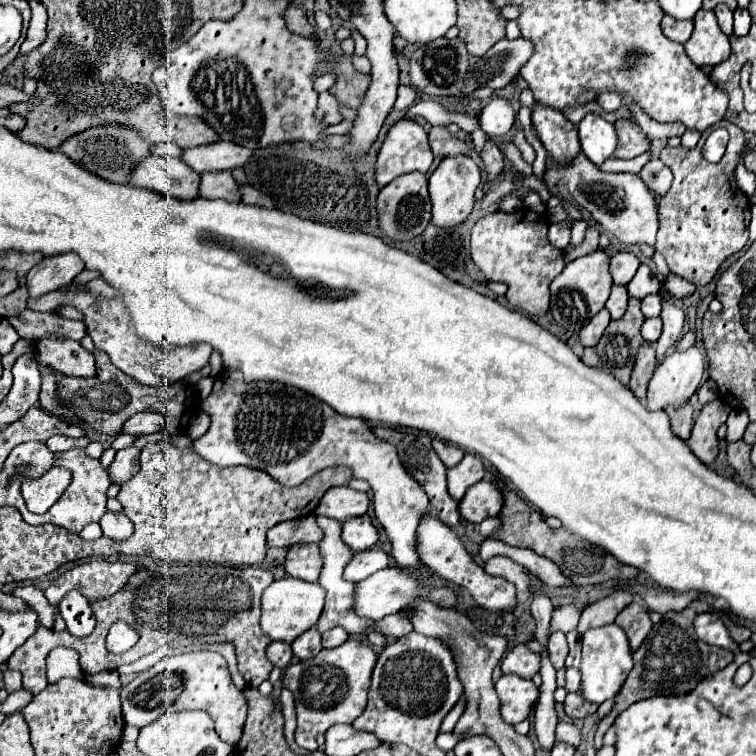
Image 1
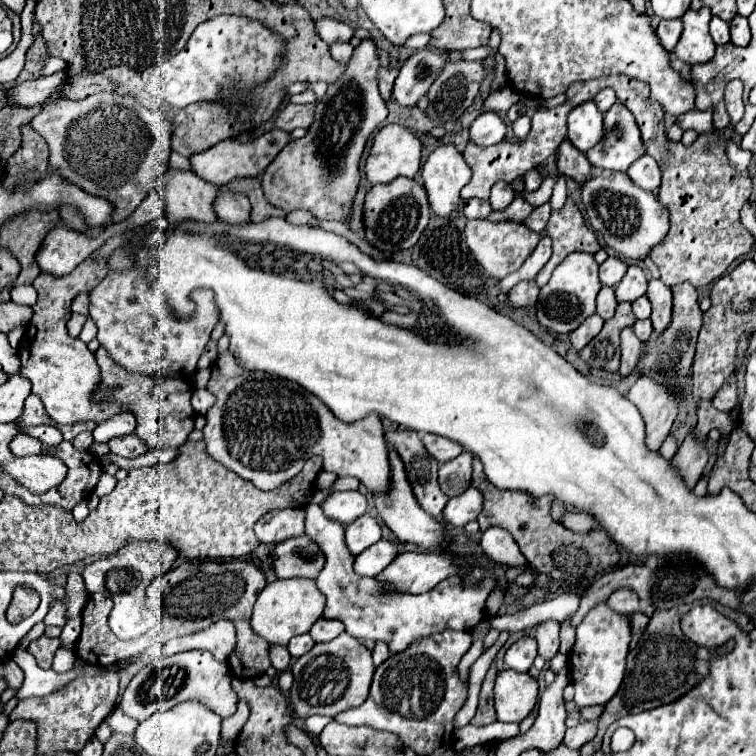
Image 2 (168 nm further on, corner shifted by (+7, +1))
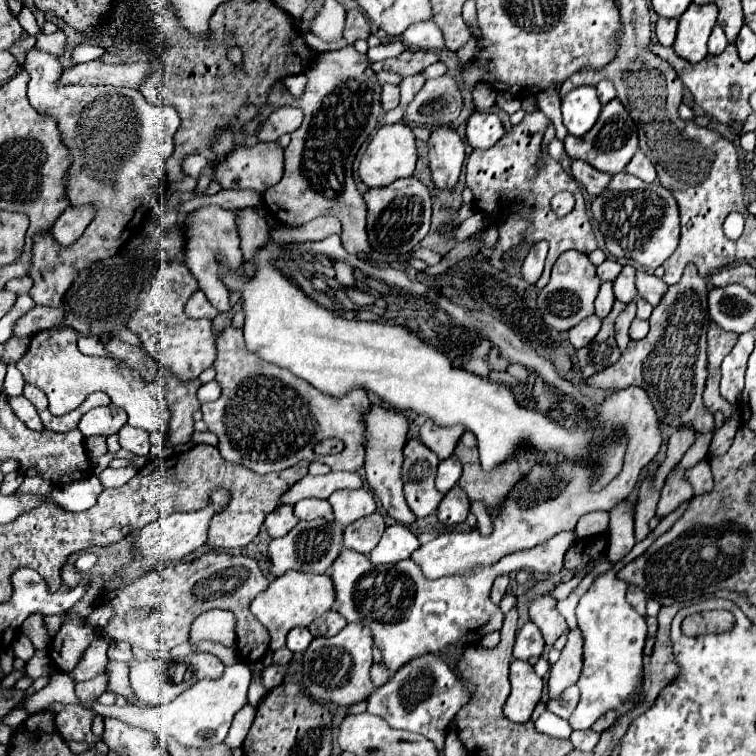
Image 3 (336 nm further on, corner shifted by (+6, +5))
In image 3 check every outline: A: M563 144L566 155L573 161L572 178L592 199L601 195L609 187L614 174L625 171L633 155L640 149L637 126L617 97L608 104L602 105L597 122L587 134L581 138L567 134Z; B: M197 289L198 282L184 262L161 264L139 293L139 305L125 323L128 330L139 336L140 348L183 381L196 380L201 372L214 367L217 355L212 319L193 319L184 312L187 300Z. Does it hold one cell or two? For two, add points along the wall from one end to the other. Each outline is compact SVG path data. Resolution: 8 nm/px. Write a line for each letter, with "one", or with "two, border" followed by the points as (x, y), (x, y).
A: two, border (572, 160), (582, 159), (596, 169), (606, 171), (612, 175)
B: one

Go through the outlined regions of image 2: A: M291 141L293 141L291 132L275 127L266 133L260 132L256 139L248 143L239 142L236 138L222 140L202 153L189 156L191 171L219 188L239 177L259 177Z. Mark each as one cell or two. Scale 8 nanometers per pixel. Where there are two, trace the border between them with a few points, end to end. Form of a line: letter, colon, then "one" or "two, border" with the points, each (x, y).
A: one

